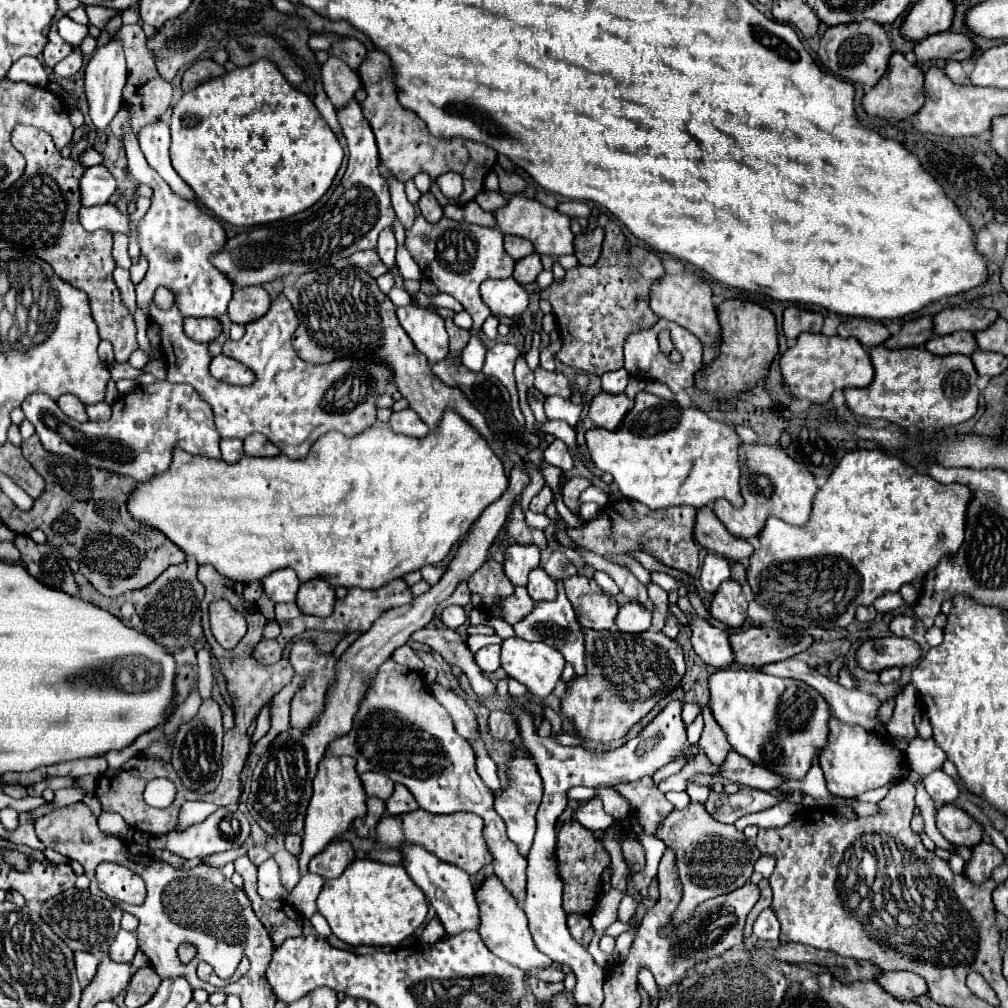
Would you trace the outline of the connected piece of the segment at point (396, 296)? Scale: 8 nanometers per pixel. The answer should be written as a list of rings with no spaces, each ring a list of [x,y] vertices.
[[[395,275],[395,287],[393,287],[393,291],[389,293],[389,299],[393,301],[393,305],[395,305],[395,307],[411,305],[411,297],[409,297],[409,293],[407,293],[407,291],[405,291],[405,287],[403,287],[403,277]]]

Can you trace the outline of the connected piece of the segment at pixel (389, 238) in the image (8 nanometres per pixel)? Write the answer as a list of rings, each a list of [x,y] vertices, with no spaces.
[[[393,227],[383,229],[383,233],[379,235],[379,243],[377,243],[377,253],[383,259],[383,263],[389,267],[389,271],[393,271],[395,265],[395,235],[393,235]]]

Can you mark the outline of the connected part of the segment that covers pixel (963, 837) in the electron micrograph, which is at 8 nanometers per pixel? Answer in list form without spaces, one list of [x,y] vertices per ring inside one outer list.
[[[945,805],[937,809],[937,829],[953,845],[975,847],[983,839],[983,825],[975,821],[965,809],[955,805]]]

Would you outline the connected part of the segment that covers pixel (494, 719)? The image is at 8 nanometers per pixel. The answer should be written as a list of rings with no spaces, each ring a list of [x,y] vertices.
[[[491,711],[491,715],[489,715],[489,733],[499,741],[513,743],[519,737],[515,717],[507,711]]]

